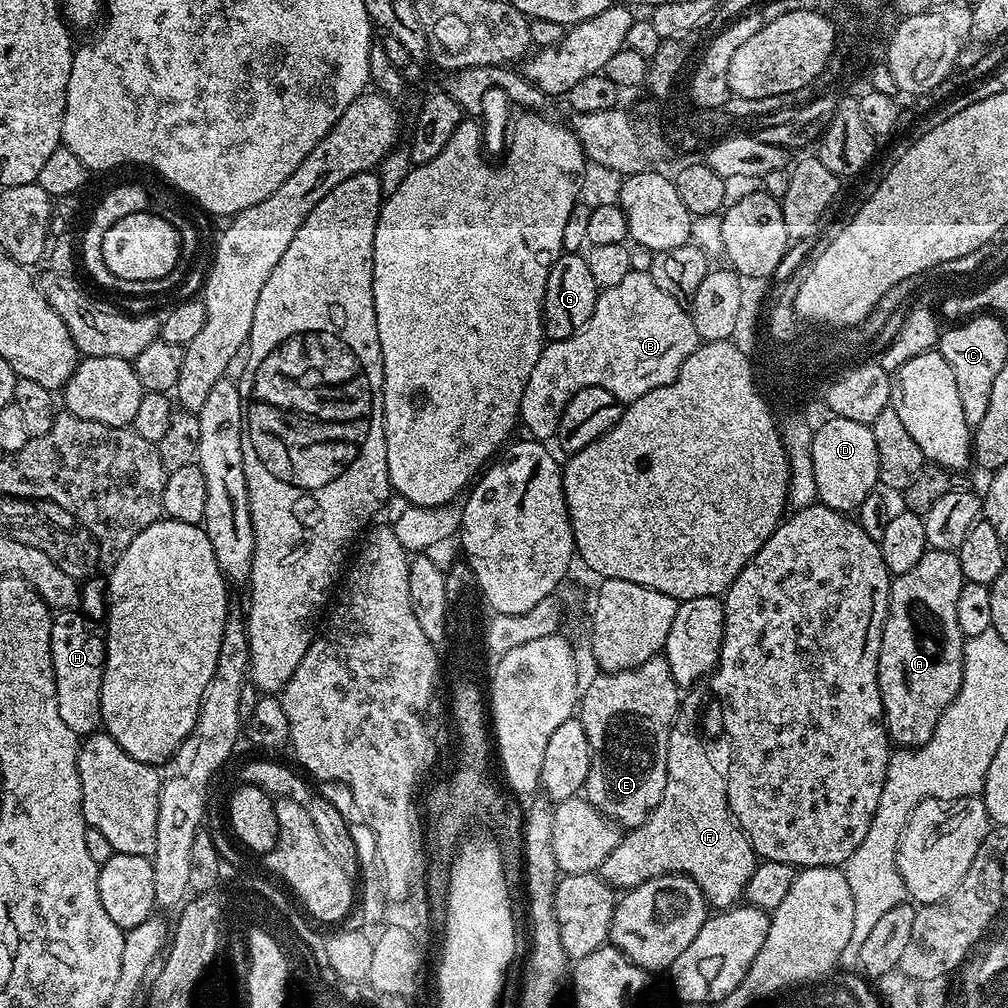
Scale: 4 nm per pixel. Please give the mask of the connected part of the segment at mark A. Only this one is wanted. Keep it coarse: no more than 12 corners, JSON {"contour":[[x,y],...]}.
{"contour":[[959,555],[891,581],[888,739],[928,741],[962,686]]}

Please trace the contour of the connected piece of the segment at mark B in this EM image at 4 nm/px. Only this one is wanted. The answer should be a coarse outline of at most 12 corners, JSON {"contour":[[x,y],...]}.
{"contour":[[648,273],[545,343],[519,423],[555,436],[578,390],[622,402],[670,384],[698,337]]}

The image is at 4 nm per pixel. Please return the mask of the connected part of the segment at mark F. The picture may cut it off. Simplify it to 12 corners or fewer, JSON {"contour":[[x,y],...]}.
{"contour":[[683,693],[666,790],[598,875],[627,890],[680,873],[713,909],[758,857],[728,805],[725,749]]}

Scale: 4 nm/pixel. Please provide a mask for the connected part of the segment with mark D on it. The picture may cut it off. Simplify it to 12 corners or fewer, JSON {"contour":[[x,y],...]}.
{"contour":[[828,418],[812,437],[819,503],[855,513],[877,491],[871,427]]}

